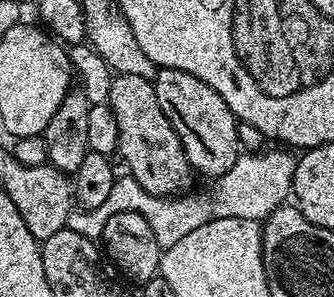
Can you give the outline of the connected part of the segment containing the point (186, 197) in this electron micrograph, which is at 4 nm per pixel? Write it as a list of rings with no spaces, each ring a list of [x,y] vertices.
[[[269,149],[262,151],[245,151],[239,155],[229,172],[226,172],[225,175],[219,177],[212,184],[214,185],[213,189],[199,193],[191,191],[176,194],[174,197],[154,196],[152,193],[145,191],[145,189],[137,183],[134,176],[123,173],[116,176],[113,188],[109,191],[108,198],[105,199],[105,202],[101,203],[100,207],[93,209],[73,209],[68,215],[66,228],[95,241],[102,238],[105,223],[112,215],[123,211],[133,211],[143,215],[148,221],[161,249],[168,249],[169,247],[173,247],[178,240],[185,239],[190,232],[197,231],[197,228],[204,226],[205,223],[212,222],[214,219],[237,218],[258,222],[266,220],[266,217],[269,216],[273,210],[279,208],[288,200],[292,192],[291,185],[292,177],[295,174],[295,162],[294,156],[291,157],[283,151],[269,151]]]

